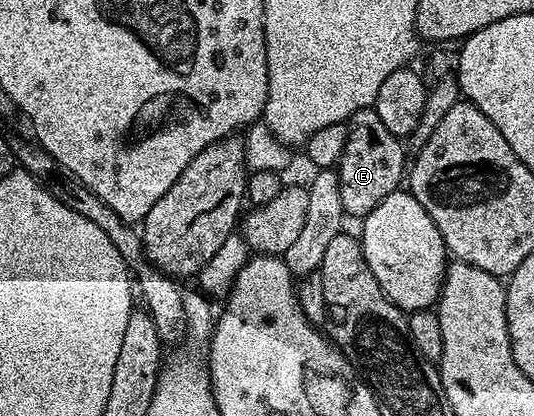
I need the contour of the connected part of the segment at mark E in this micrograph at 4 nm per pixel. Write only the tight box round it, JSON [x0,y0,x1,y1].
[337,108,404,219]

